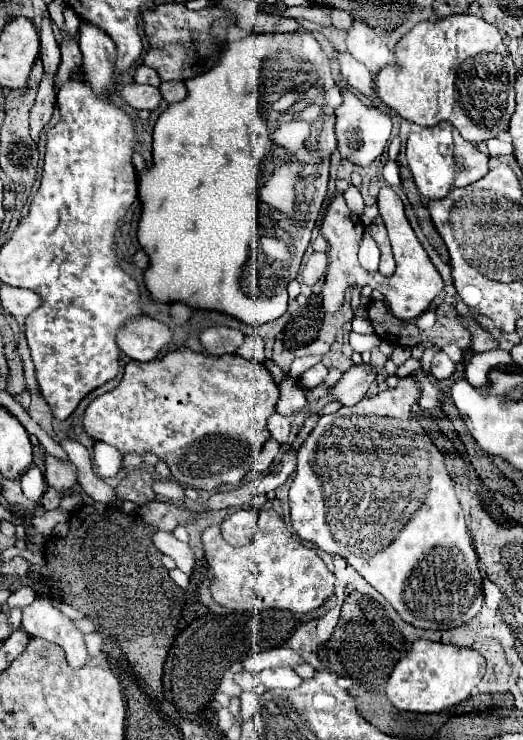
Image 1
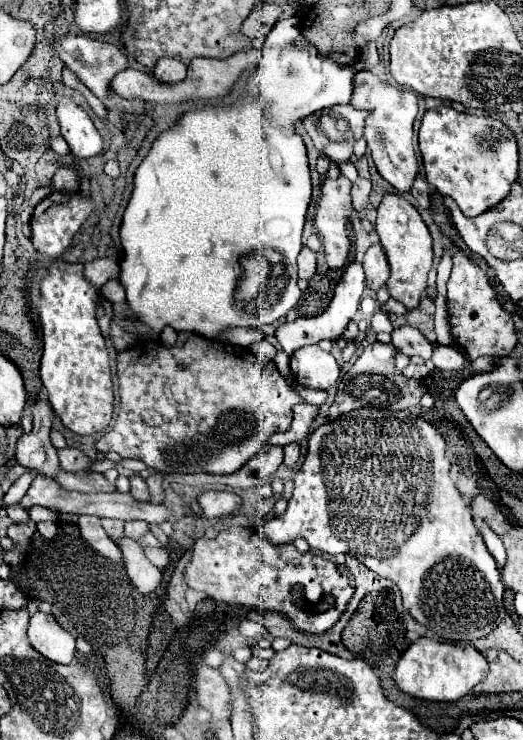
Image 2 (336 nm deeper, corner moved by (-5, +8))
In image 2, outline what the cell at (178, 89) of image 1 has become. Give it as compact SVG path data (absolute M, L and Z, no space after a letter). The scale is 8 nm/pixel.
M163 57L153 67L153 75L155 75L155 79L159 79L163 83L179 83L187 75L187 65L183 65L181 61Z

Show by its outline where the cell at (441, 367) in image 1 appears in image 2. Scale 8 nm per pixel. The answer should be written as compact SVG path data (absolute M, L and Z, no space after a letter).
M403 325L399 329L393 331L393 345L397 349L397 353L403 353L407 357L413 357L413 355L419 355L423 357L425 361L431 359L433 355L433 345L421 335L421 331L417 331L415 327L409 327L409 325Z

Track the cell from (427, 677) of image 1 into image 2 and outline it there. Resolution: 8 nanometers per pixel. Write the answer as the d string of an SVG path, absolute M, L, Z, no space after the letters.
M421 637L413 641L401 655L395 671L395 683L403 693L411 697L427 701L457 701L465 697L477 683L481 683L487 673L487 659L475 647L437 643L433 639Z

